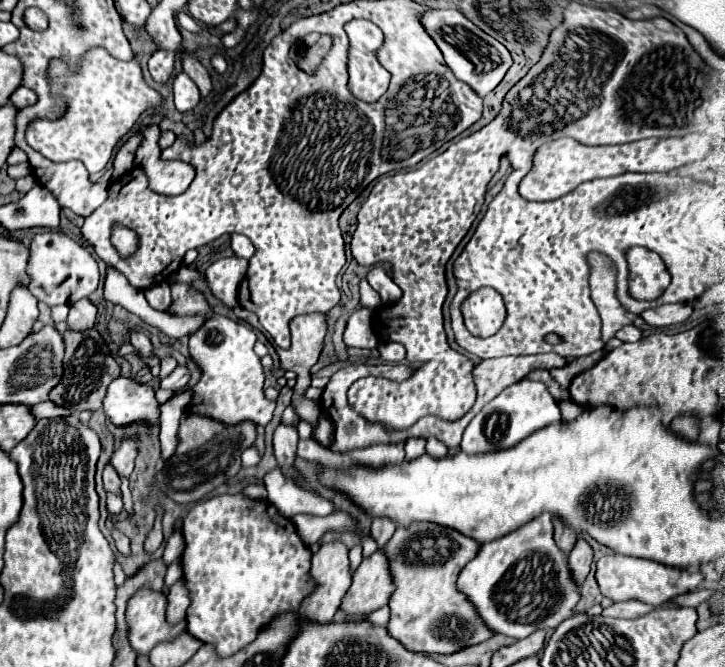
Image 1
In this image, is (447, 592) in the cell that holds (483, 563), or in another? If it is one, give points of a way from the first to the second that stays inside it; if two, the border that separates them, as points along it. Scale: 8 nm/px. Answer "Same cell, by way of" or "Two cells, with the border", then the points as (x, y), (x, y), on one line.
Two cells, with the border (480, 544), (477, 556), (467, 563), (467, 566), (461, 571), (456, 584), (457, 589), (467, 598), (467, 601), (472, 603), (476, 616), (480, 617)

